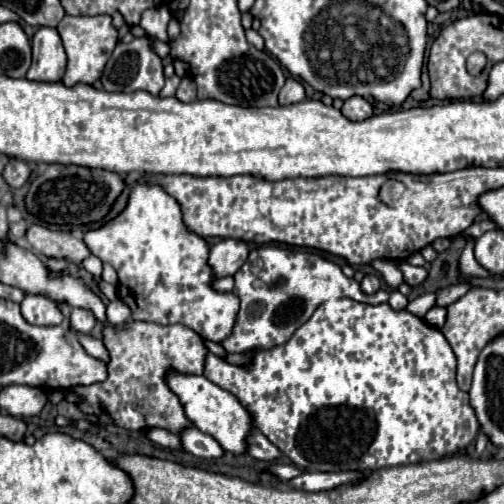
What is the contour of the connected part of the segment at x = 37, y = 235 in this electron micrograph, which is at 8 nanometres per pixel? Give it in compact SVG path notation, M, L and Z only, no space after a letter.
M33 224L27 230L27 242L31 250L45 258L65 258L73 264L81 264L91 252L83 240L75 238L71 232L49 230L45 226Z

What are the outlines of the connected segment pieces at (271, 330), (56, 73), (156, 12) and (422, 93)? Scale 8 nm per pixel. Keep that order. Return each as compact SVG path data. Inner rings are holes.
M273 244L253 248L249 252L249 258L233 278L233 292L239 296L241 304L231 336L219 342L227 354L257 354L259 350L285 344L299 328L299 324L303 324L303 320L307 320L307 316L311 316L311 312L315 312L319 304L331 298L341 298L341 294L363 304L383 304L389 298L385 290L379 290L373 296L363 294L359 282L345 278L335 262L321 258L319 254Z
M37 28L37 32L31 38L31 48L33 62L27 72L27 78L39 82L59 82L63 78L67 56L57 28Z
M163 6L163 8L149 8L147 12L143 12L141 20L139 20L139 26L153 38L161 40L161 42L167 42L169 44L169 36L167 36L167 24L169 24L169 10Z
M423 72L421 75L422 86L418 89L412 91L411 96L418 101L427 100L430 98L430 80L426 72Z

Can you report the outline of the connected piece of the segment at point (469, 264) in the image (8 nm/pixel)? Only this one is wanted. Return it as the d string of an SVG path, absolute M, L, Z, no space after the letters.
M465 236L467 244L463 248L463 254L461 254L461 272L465 276L481 276L481 278L491 278L487 270L483 270L477 260L473 258L473 246L475 246L475 238L473 236Z

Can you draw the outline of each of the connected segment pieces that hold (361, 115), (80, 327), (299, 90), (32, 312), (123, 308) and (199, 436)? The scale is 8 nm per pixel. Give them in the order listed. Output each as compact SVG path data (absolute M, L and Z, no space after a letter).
M353 96L353 98L349 98L349 100L343 104L341 112L343 112L343 116L349 118L349 120L365 120L365 118L369 118L369 116L373 114L373 108L371 108L371 104L369 104L365 98Z
M73 308L71 316L69 316L69 328L73 332L81 332L81 334L91 334L95 324L95 318L91 316L91 312L81 310L81 308Z
M287 78L285 86L279 92L279 104L285 106L285 104L303 102L303 100L305 100L305 88L303 88L303 84L299 80L295 80L295 78Z
M25 296L21 302L21 314L29 324L37 326L57 326L63 322L63 312L59 306L43 296Z
M119 298L110 301L106 310L107 321L113 326L123 326L131 318L131 310Z
M189 426L183 428L179 432L179 440L181 440L181 448L193 456L199 458L219 458L223 456L223 448L219 446L219 442L203 432L199 432L197 428Z

